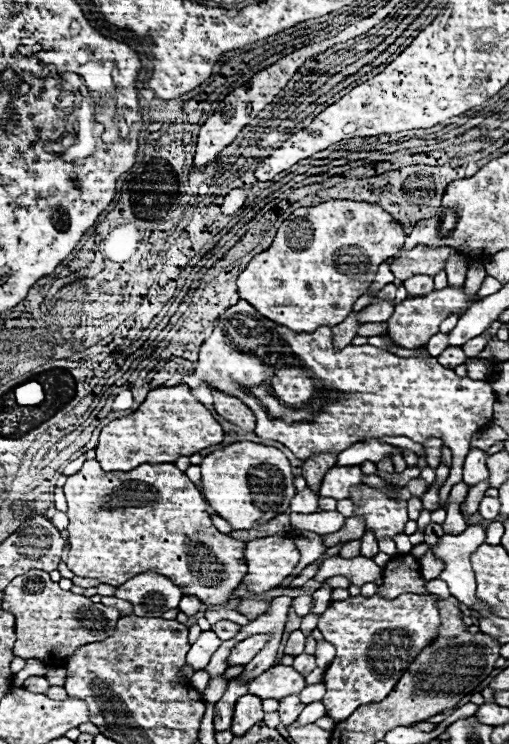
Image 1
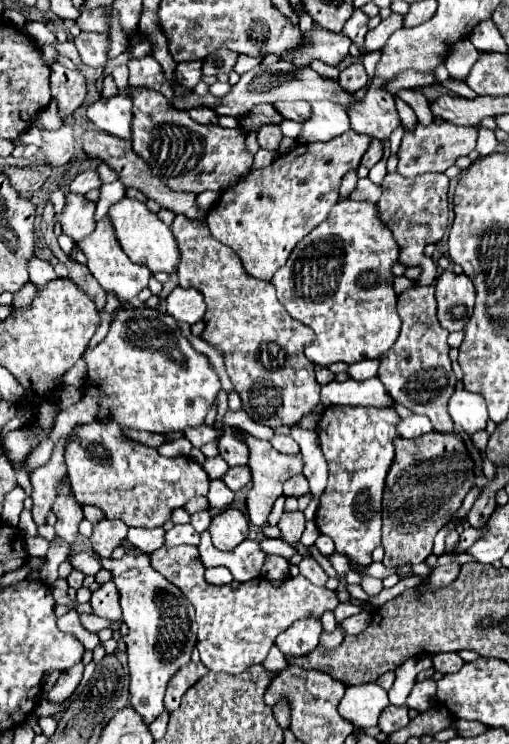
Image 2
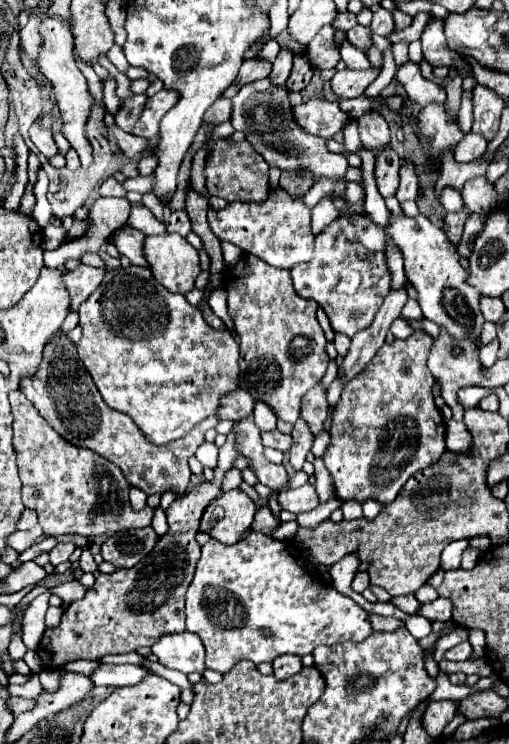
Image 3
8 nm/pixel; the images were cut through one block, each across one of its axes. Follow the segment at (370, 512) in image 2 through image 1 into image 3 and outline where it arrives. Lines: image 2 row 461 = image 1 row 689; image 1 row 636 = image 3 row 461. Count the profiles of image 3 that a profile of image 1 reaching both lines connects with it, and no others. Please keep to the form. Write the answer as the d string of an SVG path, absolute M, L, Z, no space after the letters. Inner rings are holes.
M418 330L406 340L384 344L370 364L344 386L334 408L332 444L324 456L342 502L376 500L386 506L414 472L428 468L444 454L446 424L434 406L434 378L426 366L432 342L430 334Z

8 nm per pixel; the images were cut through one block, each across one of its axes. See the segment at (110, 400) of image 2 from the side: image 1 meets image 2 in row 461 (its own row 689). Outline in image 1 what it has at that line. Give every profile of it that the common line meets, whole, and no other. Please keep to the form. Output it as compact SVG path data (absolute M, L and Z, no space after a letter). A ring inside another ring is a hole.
M30 676L30 678L26 678L26 680L24 680L24 688L46 694L46 690L50 688L50 684L48 684L48 680L46 680L44 676Z

